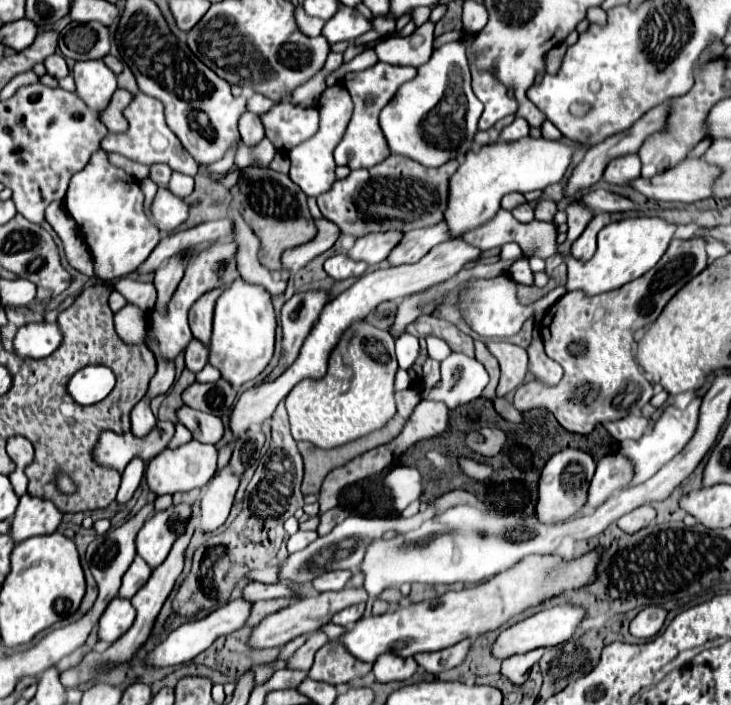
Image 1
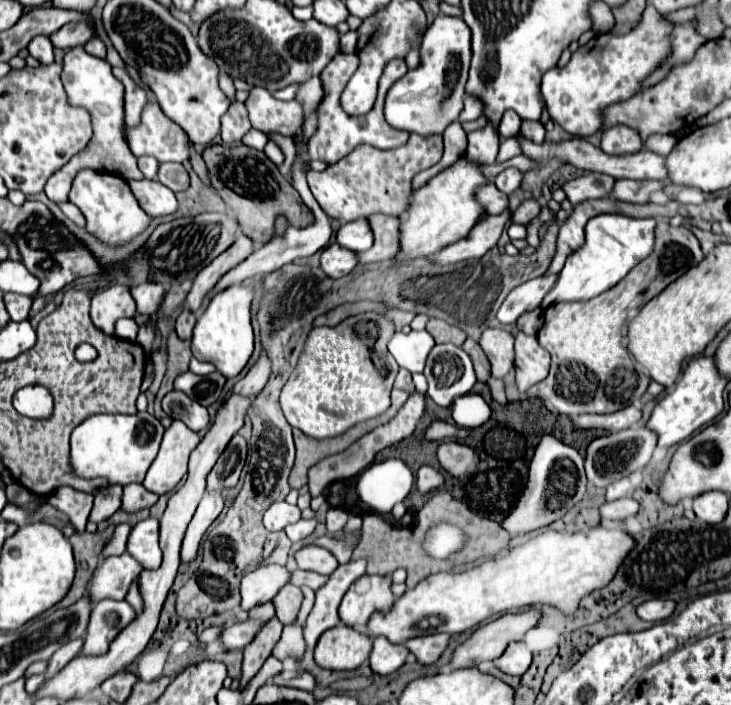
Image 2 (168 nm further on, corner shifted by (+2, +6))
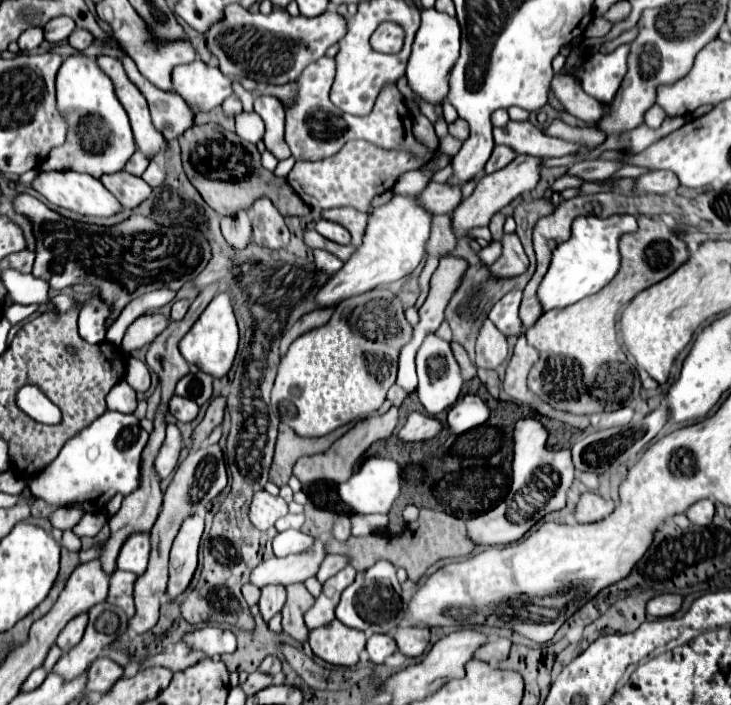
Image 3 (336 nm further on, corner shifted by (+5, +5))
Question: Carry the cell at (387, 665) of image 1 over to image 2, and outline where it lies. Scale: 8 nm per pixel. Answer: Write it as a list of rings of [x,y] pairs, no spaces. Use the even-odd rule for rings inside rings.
[[[375,638],[373,640],[373,650],[371,650],[371,670],[379,676],[393,674],[399,670],[409,656],[409,650],[405,644],[391,644],[387,638]]]

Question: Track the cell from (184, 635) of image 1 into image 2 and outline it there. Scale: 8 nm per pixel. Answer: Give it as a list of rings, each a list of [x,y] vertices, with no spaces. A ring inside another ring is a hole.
[[[277,564],[259,566],[241,580],[241,610],[249,612],[253,606],[269,602],[281,586],[289,582],[289,570]]]

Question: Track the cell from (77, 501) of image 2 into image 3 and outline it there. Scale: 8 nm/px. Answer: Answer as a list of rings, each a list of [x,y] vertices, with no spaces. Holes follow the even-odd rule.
[[[70,529],[64,531],[64,535],[62,535],[62,547],[66,547],[68,551],[80,551],[80,537],[76,537]]]

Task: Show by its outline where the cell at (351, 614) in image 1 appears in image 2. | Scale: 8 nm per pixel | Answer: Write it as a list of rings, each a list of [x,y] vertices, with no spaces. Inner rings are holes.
[[[365,574],[359,578],[359,582],[353,582],[353,586],[343,596],[343,602],[339,606],[339,618],[347,626],[365,626],[375,610],[387,612],[393,602],[395,596],[391,592],[391,578]]]

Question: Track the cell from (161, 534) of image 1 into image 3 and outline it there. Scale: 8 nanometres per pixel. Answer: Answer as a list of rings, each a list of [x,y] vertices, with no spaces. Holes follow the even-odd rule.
[[[134,533],[120,549],[116,567],[122,571],[130,571],[134,575],[142,575],[148,565],[150,555],[150,539],[148,533]]]

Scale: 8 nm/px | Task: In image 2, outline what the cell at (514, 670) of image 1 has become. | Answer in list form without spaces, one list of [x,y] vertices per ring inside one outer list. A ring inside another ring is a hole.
[[[513,642],[499,658],[493,660],[493,664],[509,676],[523,676],[529,670],[531,660],[533,660],[531,650],[523,642]]]

